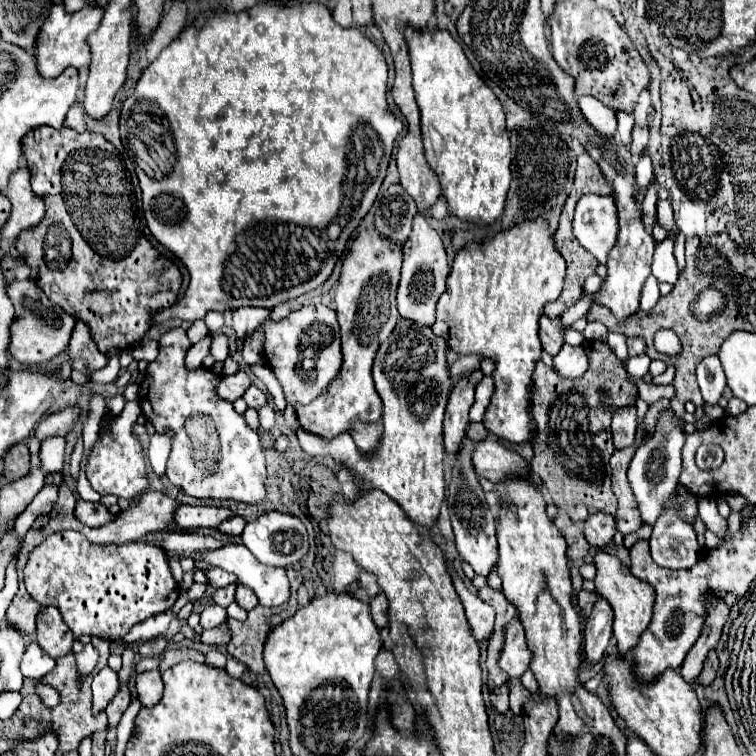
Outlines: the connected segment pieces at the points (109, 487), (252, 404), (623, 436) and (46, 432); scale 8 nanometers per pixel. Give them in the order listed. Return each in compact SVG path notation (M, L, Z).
M127 402L123 412L119 416L115 416L111 422L105 424L97 442L91 448L89 460L85 464L85 476L91 484L91 488L95 492L99 492L101 496L113 494L117 498L133 500L133 498L141 496L149 486L149 482L147 482L149 470L145 466L143 448L141 448L139 440L133 436L133 424L137 422L139 414L141 414L139 404L137 402Z
M251 386L251 388L247 390L247 394L243 396L243 400L249 404L249 408L255 408L255 410L259 410L261 406L267 404L265 392L261 392L257 386Z
M635 404L625 406L613 416L611 430L615 448L625 448L635 440Z
M71 406L71 408L65 408L61 412L55 412L51 416L45 416L39 426L35 428L35 436L39 442L43 442L45 438L49 436L65 436L71 432L73 424L79 420L79 410L77 406Z

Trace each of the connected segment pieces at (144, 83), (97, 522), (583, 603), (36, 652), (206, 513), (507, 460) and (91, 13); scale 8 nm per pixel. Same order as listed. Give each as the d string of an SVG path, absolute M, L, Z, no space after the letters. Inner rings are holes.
M302 2L293 8L281 8L271 3L255 4L249 10L239 14L221 14L209 18L207 24L197 30L187 26L183 34L173 40L161 54L143 70L133 94L123 102L121 110L121 142L127 150L135 154L135 172L143 190L143 212L151 234L173 252L189 270L191 282L181 302L167 310L159 310L151 324L157 326L171 318L181 318L187 322L201 320L207 312L217 310L235 310L239 306L261 306L273 308L281 302L293 300L309 290L319 288L333 272L337 260L345 254L347 242L359 222L367 216L373 202L377 200L381 182L391 160L391 150L395 138L403 132L403 122L393 116L385 100L387 92L387 64L383 52L359 30L359 28L341 28L329 8L319 2ZM155 110L163 112L169 126L155 122ZM347 214L347 234L339 234L335 244L327 240L327 228L339 216Z
M77 500L77 506L75 506L75 518L79 522L83 522L85 526L103 526L105 522L111 522L113 518L117 516L111 516L109 510L103 506L103 504L91 504L91 502L85 502L85 500Z
M585 590L579 592L579 596L577 596L577 606L581 608L583 616L589 616L589 614L591 614L593 602L595 602L595 594L593 594L593 592L585 592Z
M31 642L27 646L27 652L23 656L21 662L21 672L27 678L43 678L45 674L49 674L55 666L55 660L51 656L47 656L37 642Z
M181 506L175 512L177 524L201 524L201 526L217 526L233 516L235 516L233 510L217 506Z
M485 438L475 442L473 448L473 468L477 476L483 476L491 482L497 482L511 474L527 474L527 462L513 450L507 450L495 438Z
M53 6L49 18L45 20L41 34L37 36L37 48L35 48L35 58L37 58L37 68L41 76L45 78L57 78L65 68L75 66L83 68L91 64L91 48L87 42L87 36L97 30L99 22L103 18L103 8L101 6L83 6L77 14L67 14L65 6Z

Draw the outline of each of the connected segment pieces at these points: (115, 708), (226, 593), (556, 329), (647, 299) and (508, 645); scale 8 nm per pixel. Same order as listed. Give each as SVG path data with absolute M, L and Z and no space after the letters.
M123 678L123 682L121 682L121 690L117 692L117 696L111 700L111 704L109 704L107 710L105 710L105 714L107 714L107 718L109 718L109 728L115 728L115 726L119 724L119 718L123 716L125 708L129 706L129 702L131 702L129 678L127 678L127 680Z
M231 584L231 586L225 586L225 588L217 588L213 592L213 602L223 606L223 608L227 608L235 600L235 588L237 588L237 584Z
M543 316L541 322L539 322L539 336L541 336L541 344L543 344L543 350L551 356L555 356L561 346L563 346L563 336L565 336L565 330L559 322L559 318L547 318Z
M649 276L643 284L643 290L641 290L641 310L649 312L655 308L655 302L661 298L659 294L659 282L655 280L655 276Z
M513 618L507 624L507 634L505 634L505 646L501 650L499 666L505 670L511 678L521 678L523 672L527 670L531 660L531 650L525 642L525 632L523 626L517 618Z

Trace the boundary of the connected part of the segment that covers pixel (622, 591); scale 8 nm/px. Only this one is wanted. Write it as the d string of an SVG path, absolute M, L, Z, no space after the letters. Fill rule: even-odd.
M597 554L595 556L595 568L597 568L597 576L595 576L597 592L613 606L613 612L615 612L613 636L617 638L617 652L619 652L619 656L625 656L637 646L641 634L645 632L645 628L651 622L655 590L653 590L653 586L635 578L631 574L631 570L625 568L625 564L611 554Z

